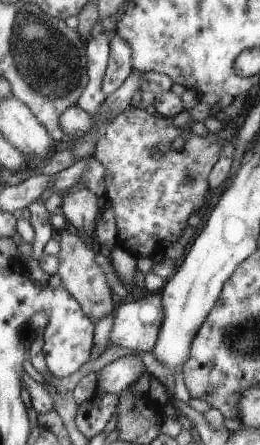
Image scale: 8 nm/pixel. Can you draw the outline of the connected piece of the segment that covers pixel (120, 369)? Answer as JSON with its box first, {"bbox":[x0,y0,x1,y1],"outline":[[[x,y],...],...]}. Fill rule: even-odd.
{"bbox":[96,356,145,394],"outline":[[[123,356],[96,371],[97,394],[119,394],[145,371],[138,357]]]}

